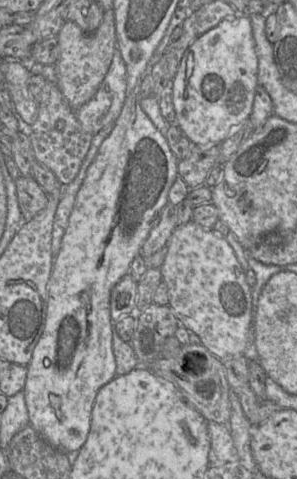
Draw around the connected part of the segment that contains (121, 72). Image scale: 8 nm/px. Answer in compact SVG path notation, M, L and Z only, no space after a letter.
M116 49L109 70L96 94L77 108L75 115L82 128L94 136L119 117L127 87L127 68L120 50Z

